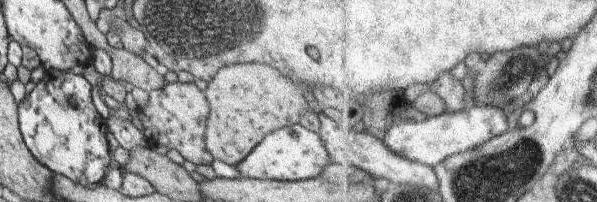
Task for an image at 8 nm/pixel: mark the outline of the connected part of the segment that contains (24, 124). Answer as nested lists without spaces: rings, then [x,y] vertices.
[[[48,69],[36,87],[29,94],[26,94],[18,105],[20,132],[32,156],[40,164],[48,167],[53,174],[67,176],[72,182],[82,184],[82,186],[101,183],[106,176],[108,167],[113,164],[106,139],[108,127],[92,103],[91,87],[90,82],[79,71],[71,73]]]

